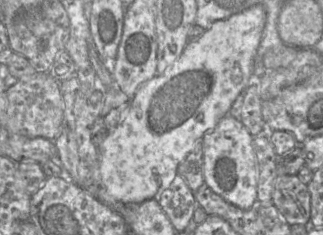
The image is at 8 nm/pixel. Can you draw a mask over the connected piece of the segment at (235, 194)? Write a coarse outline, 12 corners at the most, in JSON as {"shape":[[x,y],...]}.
{"shape":[[225,115],[202,138],[205,184],[257,204],[254,137]]}

